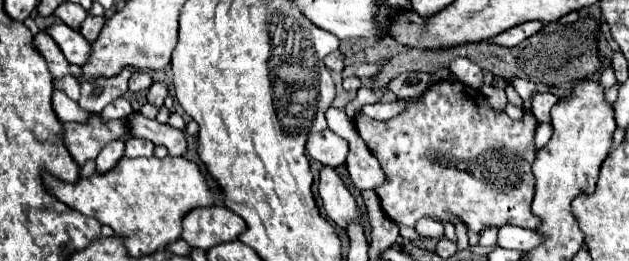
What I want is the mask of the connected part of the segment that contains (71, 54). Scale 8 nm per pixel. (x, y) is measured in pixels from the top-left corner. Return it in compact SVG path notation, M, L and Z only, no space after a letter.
M53 24L47 28L47 34L57 42L57 46L63 50L69 64L83 66L91 56L91 44L81 36L81 32L65 26L65 24Z

